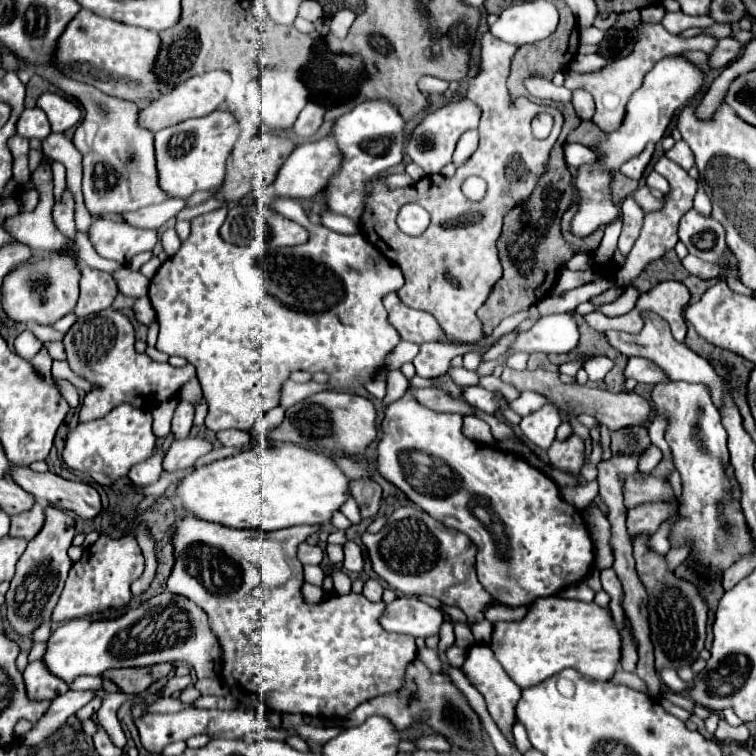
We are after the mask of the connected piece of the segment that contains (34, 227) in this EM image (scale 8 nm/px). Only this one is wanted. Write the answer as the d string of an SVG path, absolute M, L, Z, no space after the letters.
M42 158L38 168L32 172L32 182L38 192L38 206L32 212L20 212L4 222L7 231L18 240L28 244L32 250L56 252L66 246L66 238L56 230L52 222L52 170L50 160Z

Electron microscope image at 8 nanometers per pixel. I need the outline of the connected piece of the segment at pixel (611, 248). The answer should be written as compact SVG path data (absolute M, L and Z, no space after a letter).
M614 220L614 224L606 226L606 234L604 234L600 246L594 252L594 262L596 264L606 264L612 258L612 254L616 252L616 242L618 242L618 236L620 236L620 228L622 228L620 220Z

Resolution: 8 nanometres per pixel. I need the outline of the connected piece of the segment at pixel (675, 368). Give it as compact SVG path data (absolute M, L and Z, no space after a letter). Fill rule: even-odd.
M646 312L642 314L644 318L644 328L638 336L632 336L632 334L618 334L618 336L608 336L608 342L622 352L624 348L624 354L628 352L628 356L644 356L648 360L652 360L654 364L658 364L672 380L684 380L684 382L700 382L700 384L706 384L706 386L712 386L712 398L716 402L716 406L720 408L720 400L722 400L722 382L720 378L716 376L714 368L710 366L708 360L704 360L700 354L696 354L694 350L690 350L684 342L678 342L674 340L674 336L670 334L670 326L666 326L666 322L662 318L658 318L658 314L652 314L652 312ZM620 340L628 340L628 342L620 342Z

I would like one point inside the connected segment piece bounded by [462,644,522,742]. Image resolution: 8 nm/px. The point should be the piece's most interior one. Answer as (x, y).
(501, 694)

